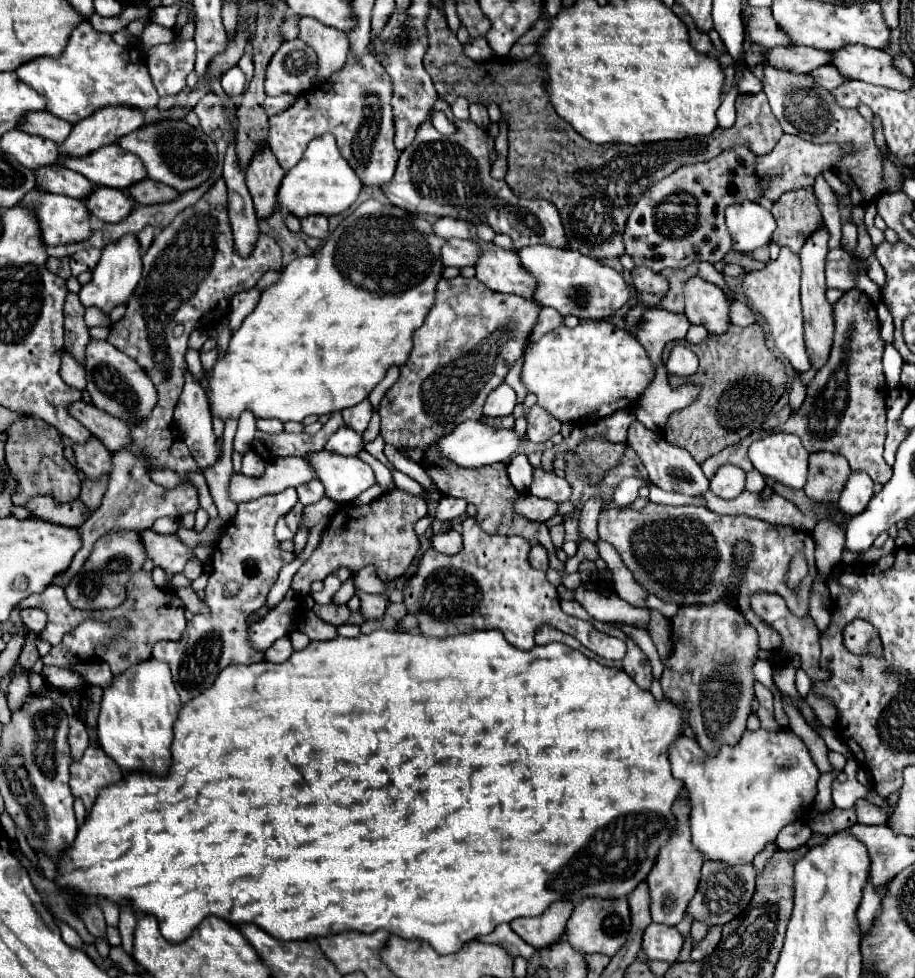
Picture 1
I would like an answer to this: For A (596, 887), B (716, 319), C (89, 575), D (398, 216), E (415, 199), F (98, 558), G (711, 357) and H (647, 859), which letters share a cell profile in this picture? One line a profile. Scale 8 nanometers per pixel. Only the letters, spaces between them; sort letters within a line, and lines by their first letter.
A H
B
C F
D
E
G

